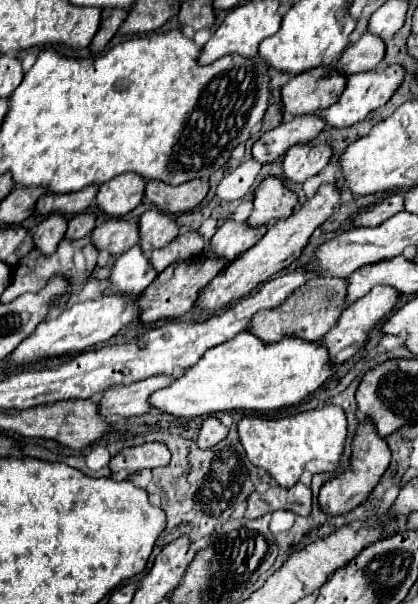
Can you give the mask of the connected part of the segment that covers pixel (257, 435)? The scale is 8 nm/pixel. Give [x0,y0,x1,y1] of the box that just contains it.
[238,405,346,489]

